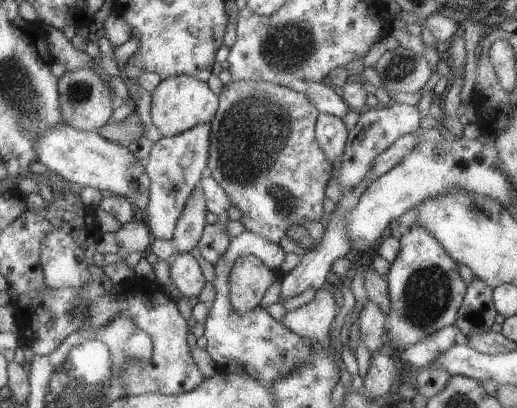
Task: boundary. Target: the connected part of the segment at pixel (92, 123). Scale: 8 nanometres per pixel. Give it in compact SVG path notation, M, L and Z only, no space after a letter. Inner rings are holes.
M91 67L66 70L57 79L58 105L65 125L82 131L95 131L110 121L109 116L116 105L108 85L103 84Z

